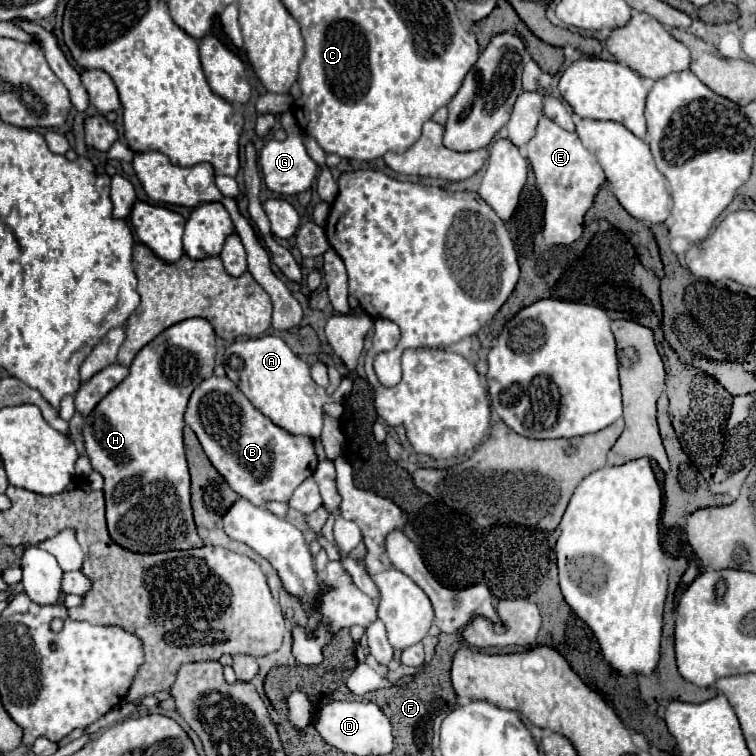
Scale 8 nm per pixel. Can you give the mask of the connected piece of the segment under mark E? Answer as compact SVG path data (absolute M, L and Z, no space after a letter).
M546 116L540 118L536 136L526 144L526 156L536 174L538 190L546 202L544 206L544 228L542 236L546 244L572 244L582 234L584 214L594 202L598 188L604 184L606 176L596 160L596 156L584 148L576 132L560 128Z

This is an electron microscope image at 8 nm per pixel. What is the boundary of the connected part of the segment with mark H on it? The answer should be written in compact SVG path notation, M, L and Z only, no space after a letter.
M188 318L158 334L134 358L130 374L112 388L86 416L84 444L92 468L104 476L106 522L114 542L132 552L166 552L202 546L190 510L190 476L186 466L182 430L184 410L192 390L212 376L216 358L216 332L206 318Z

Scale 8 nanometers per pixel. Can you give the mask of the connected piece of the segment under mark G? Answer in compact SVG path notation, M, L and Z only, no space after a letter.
M300 130L300 134L288 134L284 142L274 140L274 138L268 140L259 153L258 164L264 174L266 186L272 192L280 192L286 196L308 190L316 178L316 172L318 172L318 164L308 156L306 146L302 142L302 130Z

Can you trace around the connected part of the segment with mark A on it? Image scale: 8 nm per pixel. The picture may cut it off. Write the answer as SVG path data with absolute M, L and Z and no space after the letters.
M260 336L234 342L224 352L226 376L248 396L248 400L274 424L290 434L308 434L318 438L322 432L322 406L328 402L324 388L312 376L310 366L302 362L278 336Z

